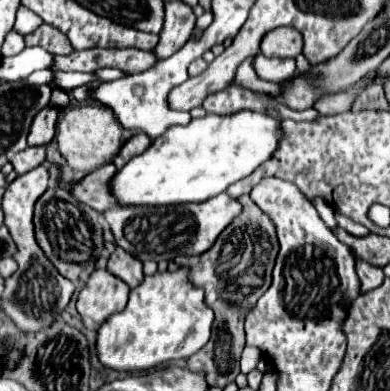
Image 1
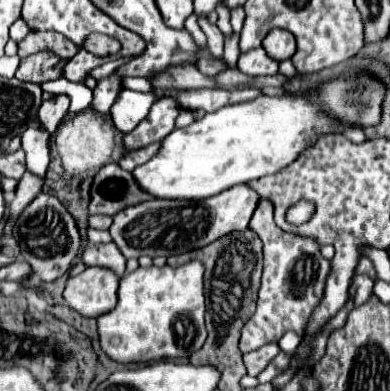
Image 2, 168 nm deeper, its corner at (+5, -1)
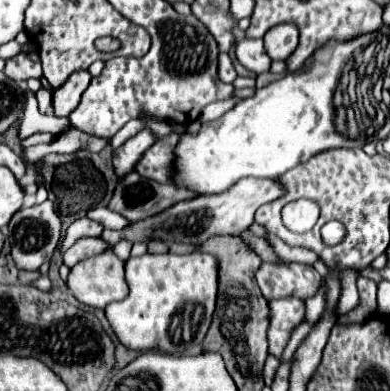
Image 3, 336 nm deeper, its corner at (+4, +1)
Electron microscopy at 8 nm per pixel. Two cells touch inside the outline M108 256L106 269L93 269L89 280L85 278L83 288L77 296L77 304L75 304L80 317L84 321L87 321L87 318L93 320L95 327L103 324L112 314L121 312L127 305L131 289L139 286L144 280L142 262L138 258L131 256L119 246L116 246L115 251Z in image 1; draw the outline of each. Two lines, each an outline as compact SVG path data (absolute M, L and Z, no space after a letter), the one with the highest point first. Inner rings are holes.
M116 246L112 254L108 254L107 271L127 283L130 288L136 288L143 282L144 273L142 262L138 258L125 252L123 248Z
M107 269L91 271L93 274L89 276L89 280L85 278L75 306L84 321L89 318L95 322L93 326L97 327L112 314L117 314L125 308L132 288Z

